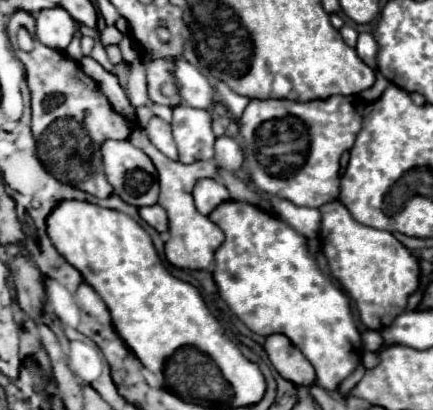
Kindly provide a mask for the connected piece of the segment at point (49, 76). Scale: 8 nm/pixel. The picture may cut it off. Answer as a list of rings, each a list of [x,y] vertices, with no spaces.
[[[34,38],[34,50],[32,52],[22,52],[16,50],[16,56],[20,58],[20,62],[26,68],[26,82],[30,88],[30,102],[32,102],[32,134],[36,138],[38,144],[38,156],[44,164],[44,168],[60,182],[76,186],[96,198],[108,198],[112,194],[112,186],[108,184],[104,172],[102,172],[102,154],[100,154],[100,146],[104,140],[126,140],[130,134],[130,124],[112,110],[112,106],[108,104],[106,96],[102,94],[102,90],[96,86],[96,82],[92,78],[88,78],[82,70],[80,64],[74,62],[72,58],[68,58],[64,52],[52,50],[48,46],[44,46],[42,42],[38,42]]]

